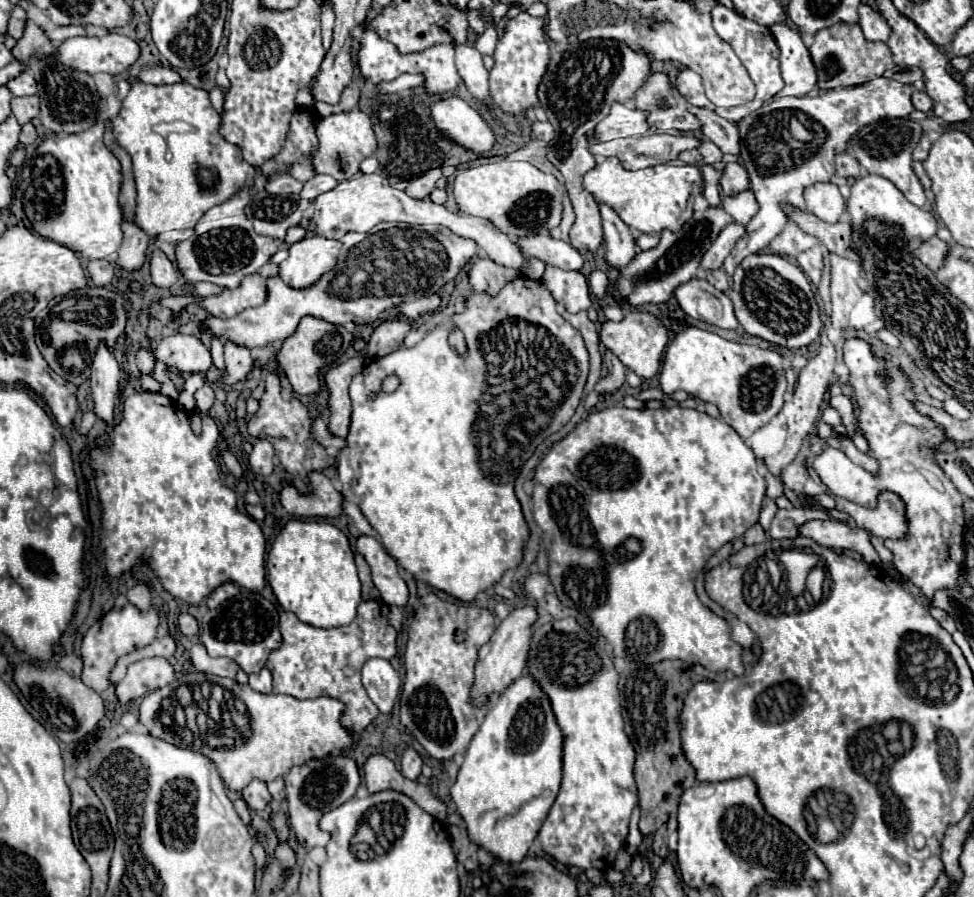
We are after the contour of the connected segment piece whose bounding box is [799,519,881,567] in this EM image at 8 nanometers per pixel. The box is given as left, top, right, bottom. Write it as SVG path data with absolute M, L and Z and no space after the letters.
M827 519L827 521L809 521L803 527L799 527L799 533L829 549L857 551L865 563L881 567L881 559L877 551L873 549L869 541L869 533L865 529L859 529L859 527L855 529L843 521Z

